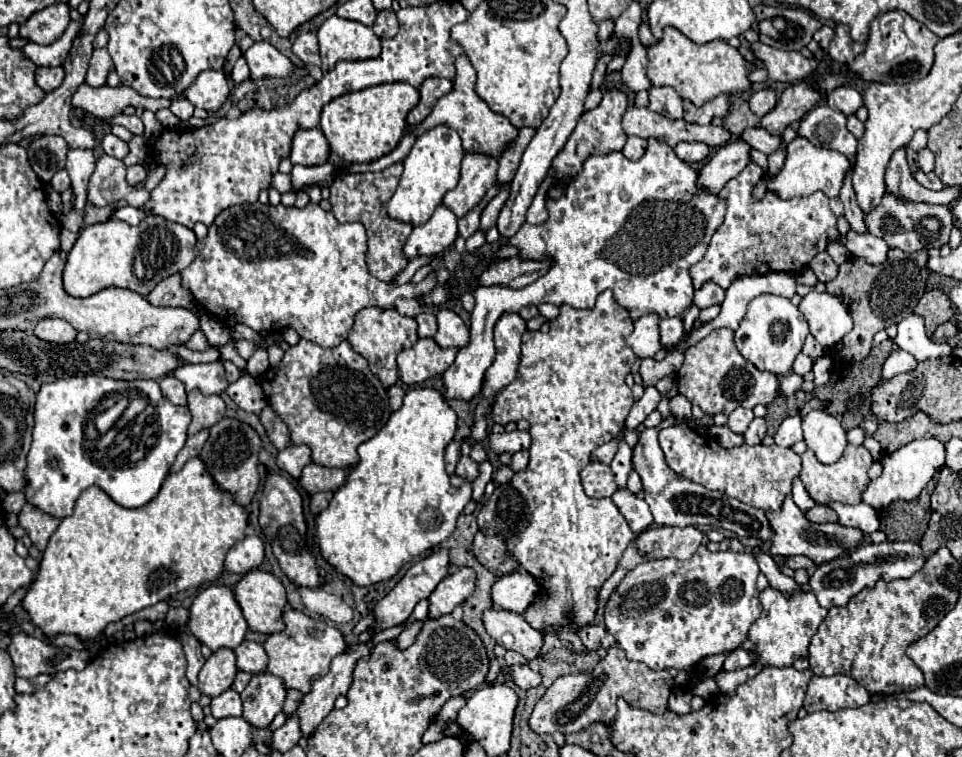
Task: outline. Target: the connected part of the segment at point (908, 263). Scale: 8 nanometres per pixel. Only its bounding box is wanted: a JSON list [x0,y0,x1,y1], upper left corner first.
[826,250,928,364]

